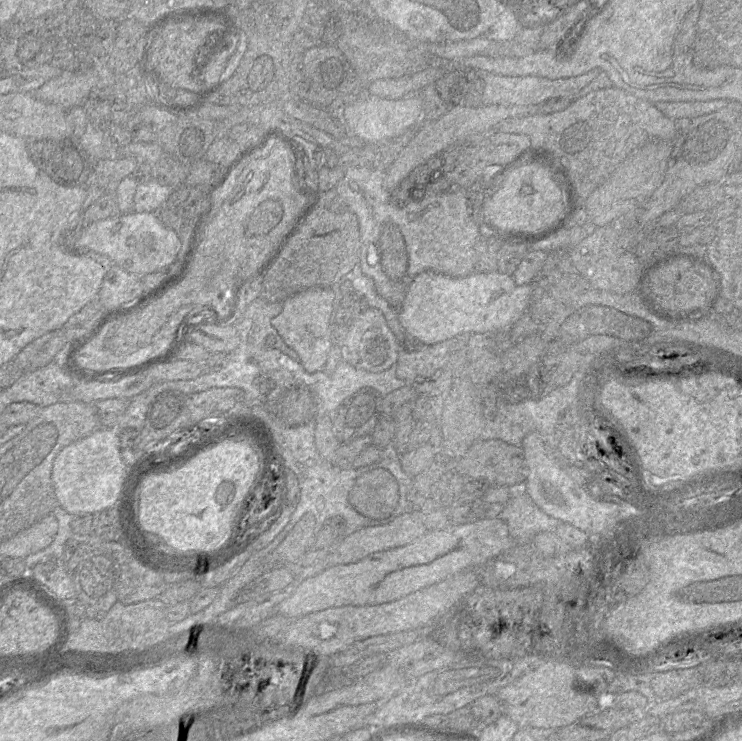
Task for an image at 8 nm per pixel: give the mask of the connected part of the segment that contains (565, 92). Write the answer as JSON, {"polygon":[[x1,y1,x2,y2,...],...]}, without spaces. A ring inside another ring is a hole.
{"polygon":[[594,68,582,75,570,78,548,79,540,76,507,76,498,75,484,70,476,70,478,76,484,80,482,105,538,105,551,98,567,97,577,99,577,93,590,83,600,71]]}

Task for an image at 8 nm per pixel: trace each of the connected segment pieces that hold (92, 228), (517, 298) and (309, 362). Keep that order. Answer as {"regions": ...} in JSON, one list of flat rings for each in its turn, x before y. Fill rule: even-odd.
{"regions":[[[129,212,93,222,87,227,78,227,77,248,79,254,84,251,94,251,108,257,113,264,118,265,128,273,144,276,159,271,172,264,181,249,181,242,176,231,164,226,153,212]],[[498,270,465,277,424,271,409,285,398,317,409,335,424,344,436,344,464,333,508,330,526,311,531,294,530,284,518,285,511,275]],[[313,287,300,291,282,302,282,311,271,320,283,341,299,356,304,370,314,373,324,369,332,347,330,337,330,315,334,301,331,287]]]}

